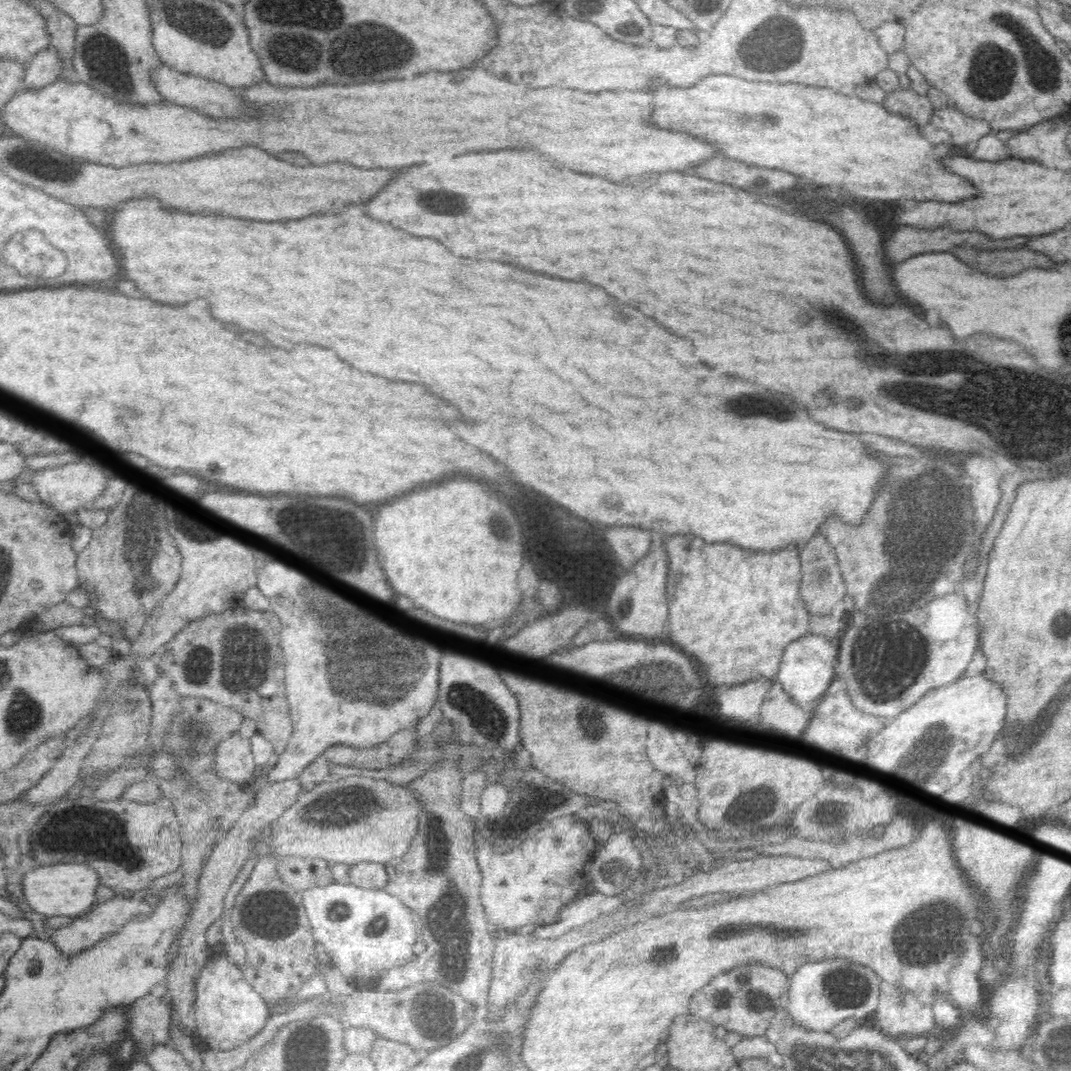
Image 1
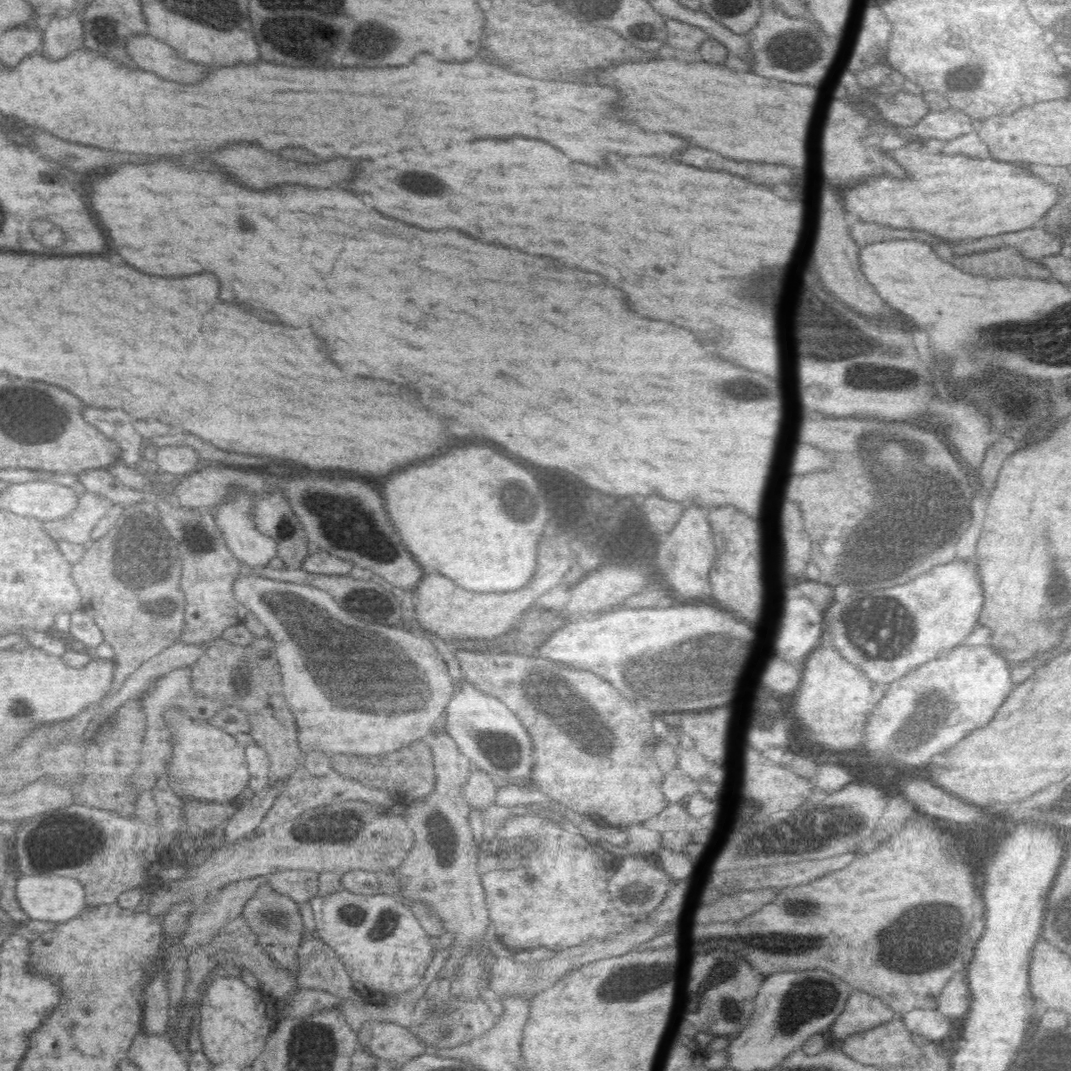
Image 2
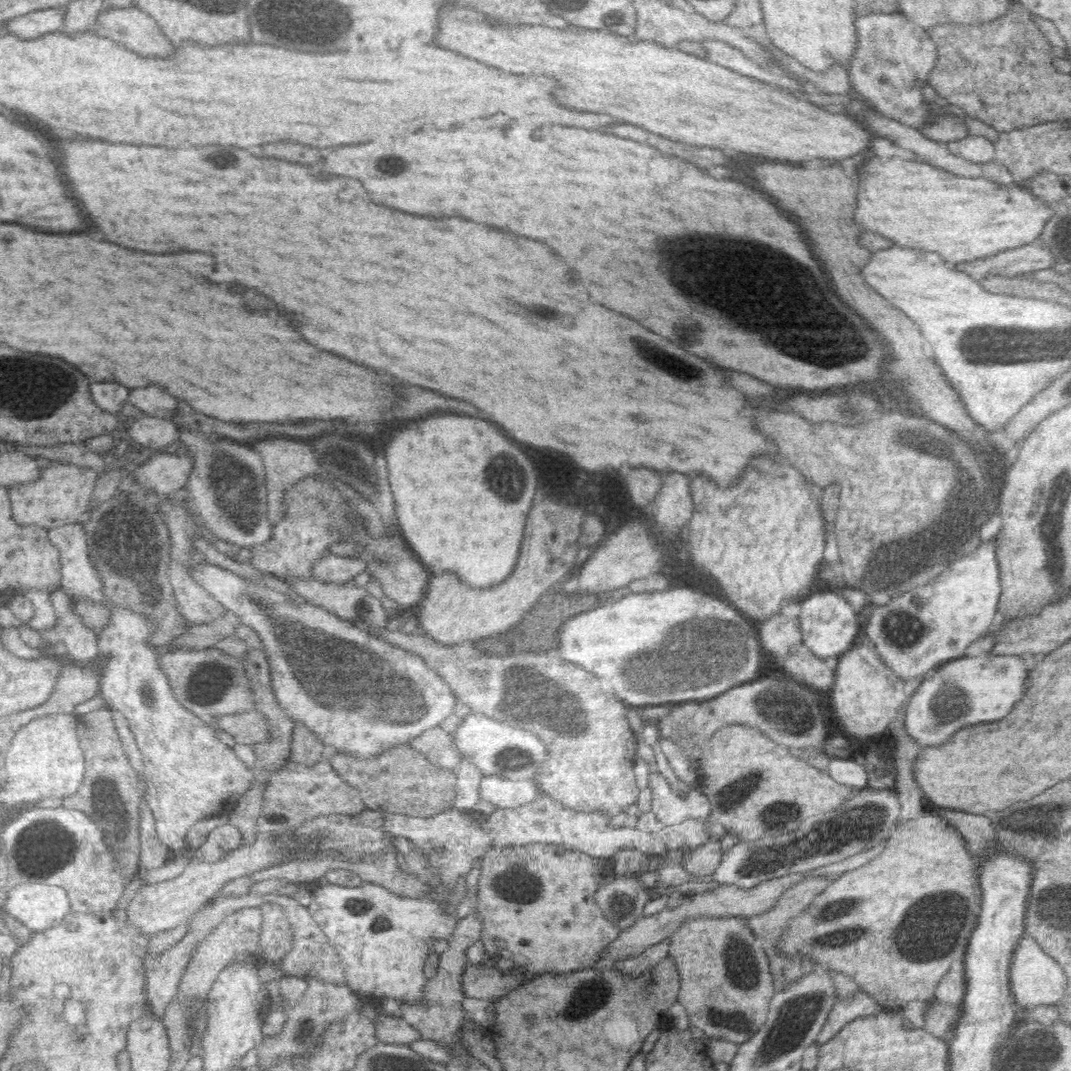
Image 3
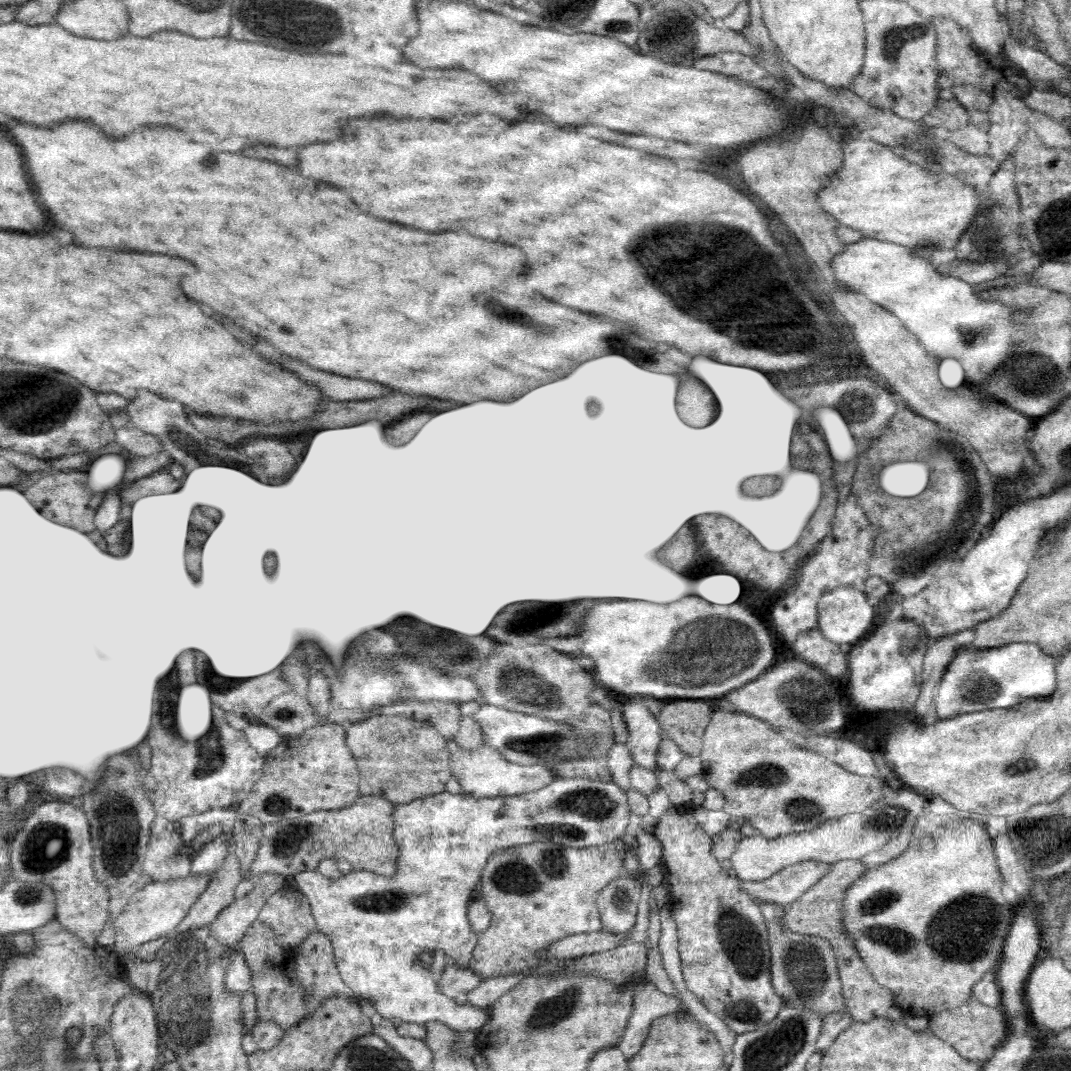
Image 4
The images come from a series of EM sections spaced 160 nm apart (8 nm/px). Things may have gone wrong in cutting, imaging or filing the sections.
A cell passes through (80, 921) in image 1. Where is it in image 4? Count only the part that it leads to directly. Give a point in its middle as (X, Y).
(35, 1058)

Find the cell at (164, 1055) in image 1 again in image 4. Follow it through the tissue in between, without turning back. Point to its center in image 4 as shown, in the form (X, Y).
(134, 1029)

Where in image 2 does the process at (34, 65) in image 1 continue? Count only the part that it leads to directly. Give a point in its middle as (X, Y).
(64, 36)

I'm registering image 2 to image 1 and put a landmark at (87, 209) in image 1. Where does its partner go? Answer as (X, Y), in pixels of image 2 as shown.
(97, 193)

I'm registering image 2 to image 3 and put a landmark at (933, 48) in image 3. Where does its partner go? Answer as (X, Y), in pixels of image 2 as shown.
(901, 28)

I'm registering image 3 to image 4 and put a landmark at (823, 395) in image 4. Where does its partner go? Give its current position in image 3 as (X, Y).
(822, 393)

